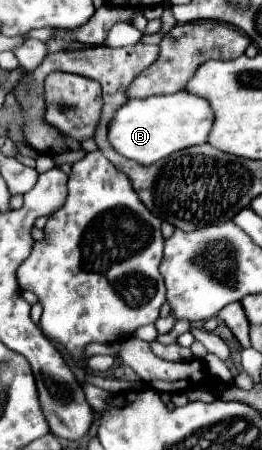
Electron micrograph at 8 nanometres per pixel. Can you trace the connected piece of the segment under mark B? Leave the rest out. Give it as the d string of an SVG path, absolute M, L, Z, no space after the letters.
M175 92L149 98L131 98L121 106L109 124L109 142L125 158L141 164L153 164L173 152L189 146L205 144L213 126L215 114L207 100L191 92Z

